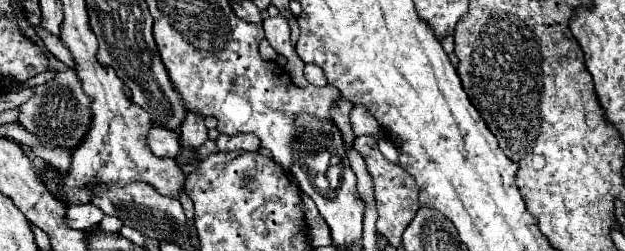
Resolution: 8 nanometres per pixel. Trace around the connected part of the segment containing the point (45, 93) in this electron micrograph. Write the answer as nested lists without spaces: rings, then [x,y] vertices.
[[[67,68],[63,72],[57,72],[55,78],[51,78],[49,82],[33,88],[33,96],[17,108],[19,110],[17,124],[27,132],[31,132],[33,136],[37,136],[41,144],[47,144],[51,148],[61,146],[73,152],[75,148],[81,146],[85,134],[89,132],[91,102],[93,100],[85,94],[77,72],[73,68]]]

